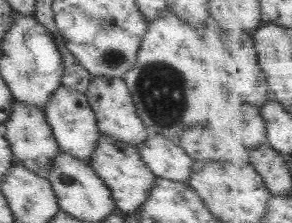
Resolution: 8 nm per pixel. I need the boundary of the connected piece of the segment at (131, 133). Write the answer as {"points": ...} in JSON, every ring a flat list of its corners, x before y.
{"points":[[102,75,92,77,84,94,96,115,100,133,110,135,118,141,134,145,137,148,148,138,150,131,143,125,140,115,137,115,134,101,123,78,109,78]]}

